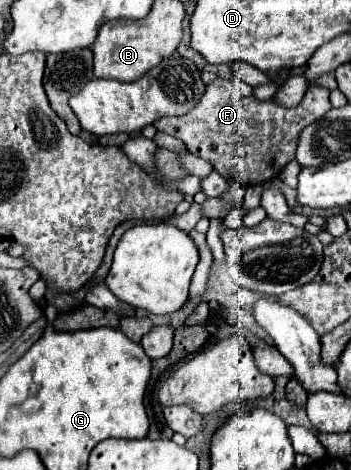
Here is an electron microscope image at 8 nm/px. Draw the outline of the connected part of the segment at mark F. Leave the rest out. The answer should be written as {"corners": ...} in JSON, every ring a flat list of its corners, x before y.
{"corners":[[215,79,207,85,201,103,191,113,181,117,161,117,153,125,157,131,183,139,193,155,211,161,215,171,225,179,235,175,241,185,257,185,279,175,281,169,293,161,301,129,323,117,329,109,329,91,323,87,311,87,297,107,285,109,275,105,273,99,257,101,255,97,243,97,231,81]]}

